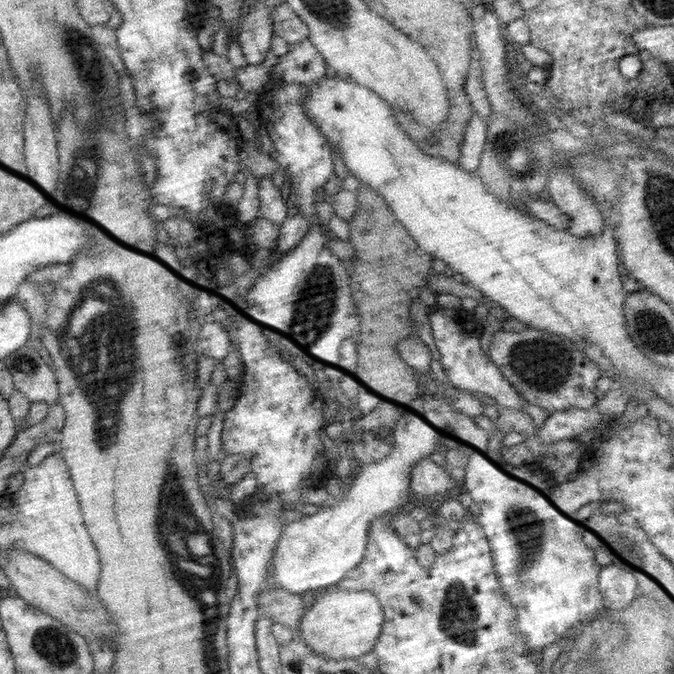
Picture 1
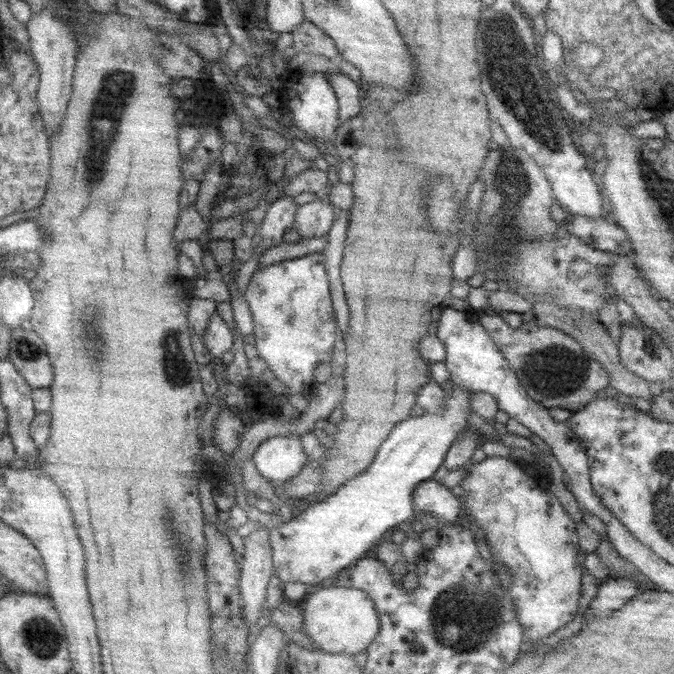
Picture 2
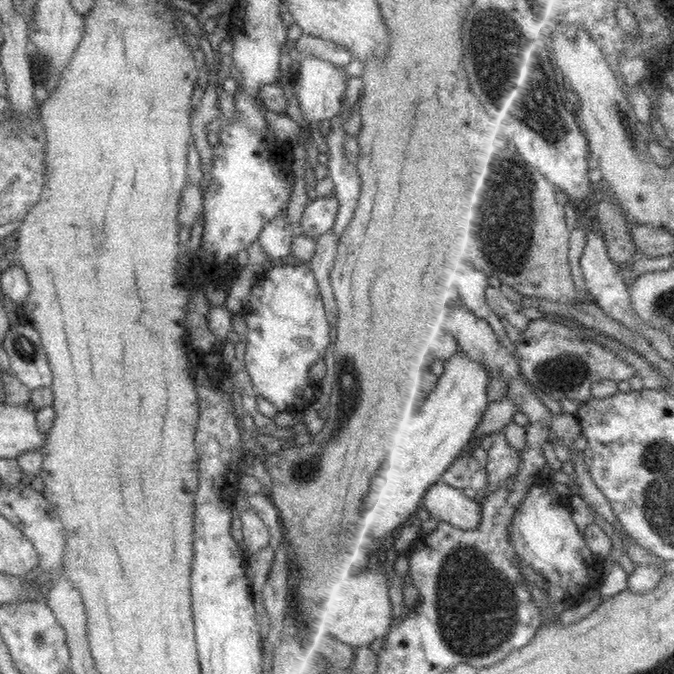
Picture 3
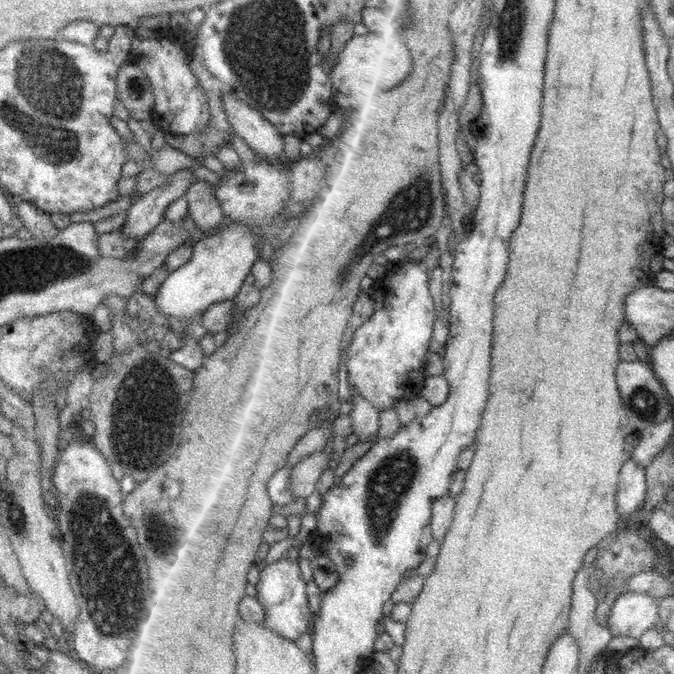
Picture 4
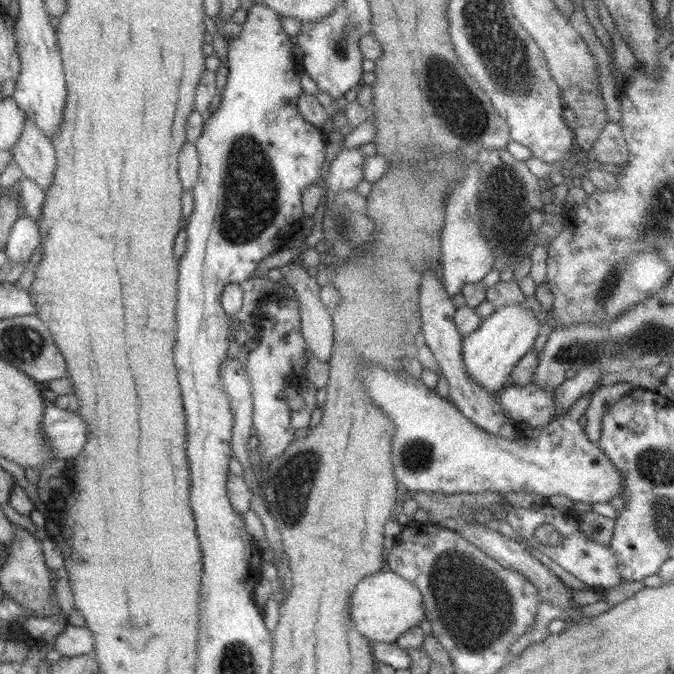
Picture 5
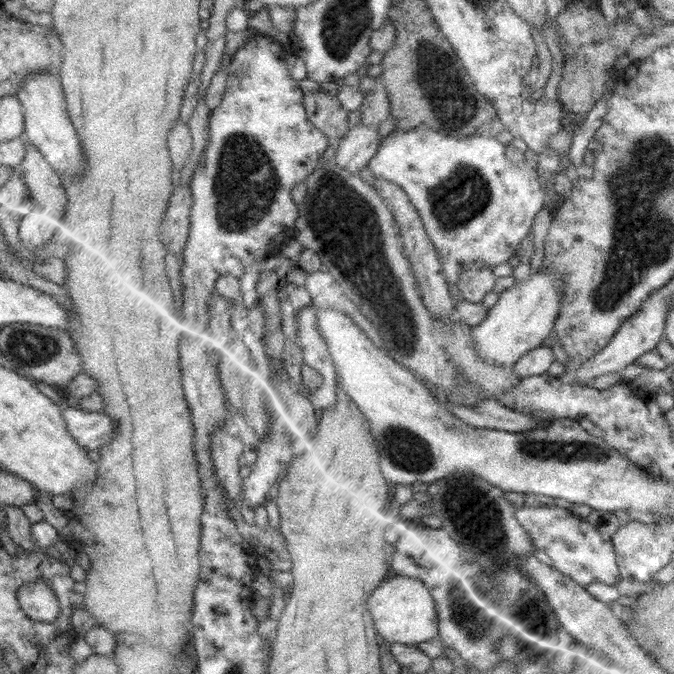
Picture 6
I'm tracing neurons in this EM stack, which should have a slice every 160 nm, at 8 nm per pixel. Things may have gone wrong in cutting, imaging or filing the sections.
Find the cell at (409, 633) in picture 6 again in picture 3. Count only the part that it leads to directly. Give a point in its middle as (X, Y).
(355, 610)

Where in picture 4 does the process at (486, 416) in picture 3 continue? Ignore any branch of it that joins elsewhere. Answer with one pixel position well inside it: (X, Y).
(16, 279)

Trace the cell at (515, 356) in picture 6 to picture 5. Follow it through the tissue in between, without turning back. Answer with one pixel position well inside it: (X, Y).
(505, 336)

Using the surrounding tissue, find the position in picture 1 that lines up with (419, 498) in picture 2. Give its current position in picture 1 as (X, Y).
(431, 487)

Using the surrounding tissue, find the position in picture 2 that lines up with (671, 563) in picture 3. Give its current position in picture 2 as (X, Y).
(670, 567)

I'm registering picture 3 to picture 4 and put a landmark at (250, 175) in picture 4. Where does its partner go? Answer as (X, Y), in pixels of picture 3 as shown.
(461, 473)

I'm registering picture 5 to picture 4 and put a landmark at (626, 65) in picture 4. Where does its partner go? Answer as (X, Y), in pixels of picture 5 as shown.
(123, 667)

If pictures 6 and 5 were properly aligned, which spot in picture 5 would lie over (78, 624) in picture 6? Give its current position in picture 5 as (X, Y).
(74, 621)

